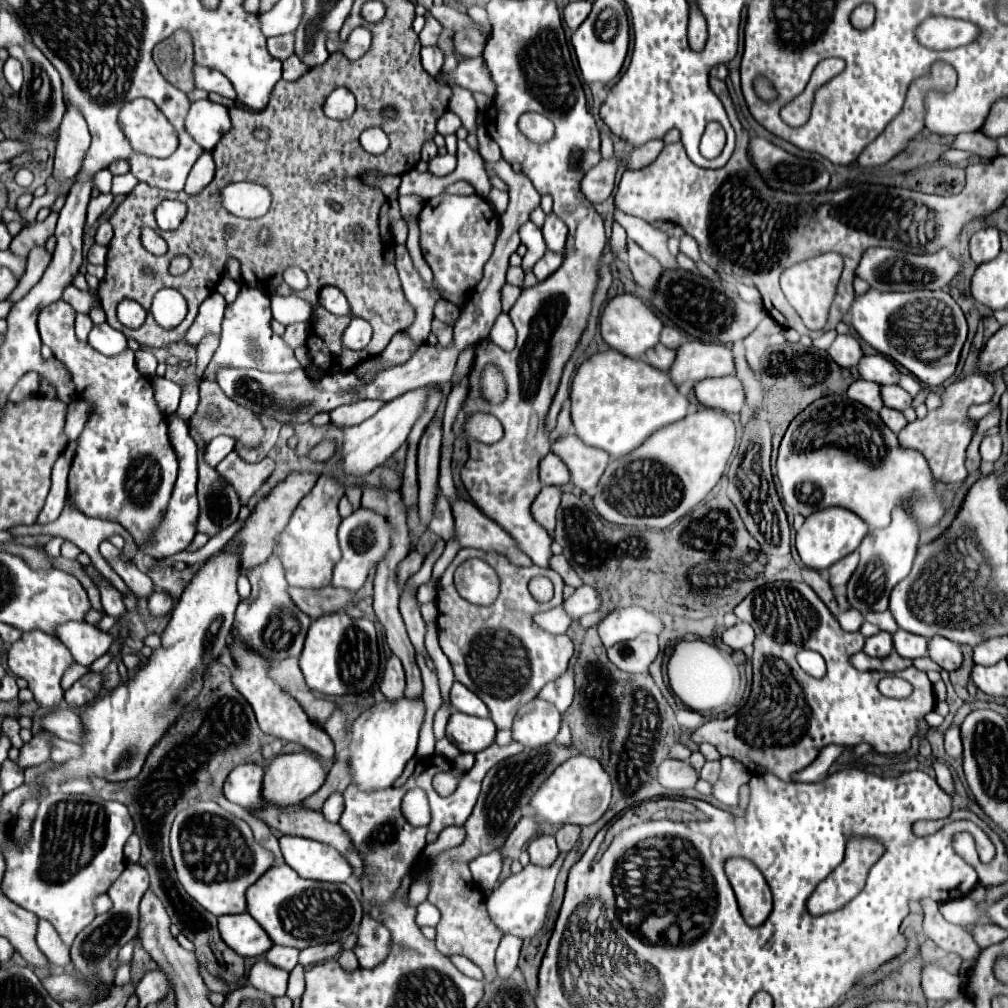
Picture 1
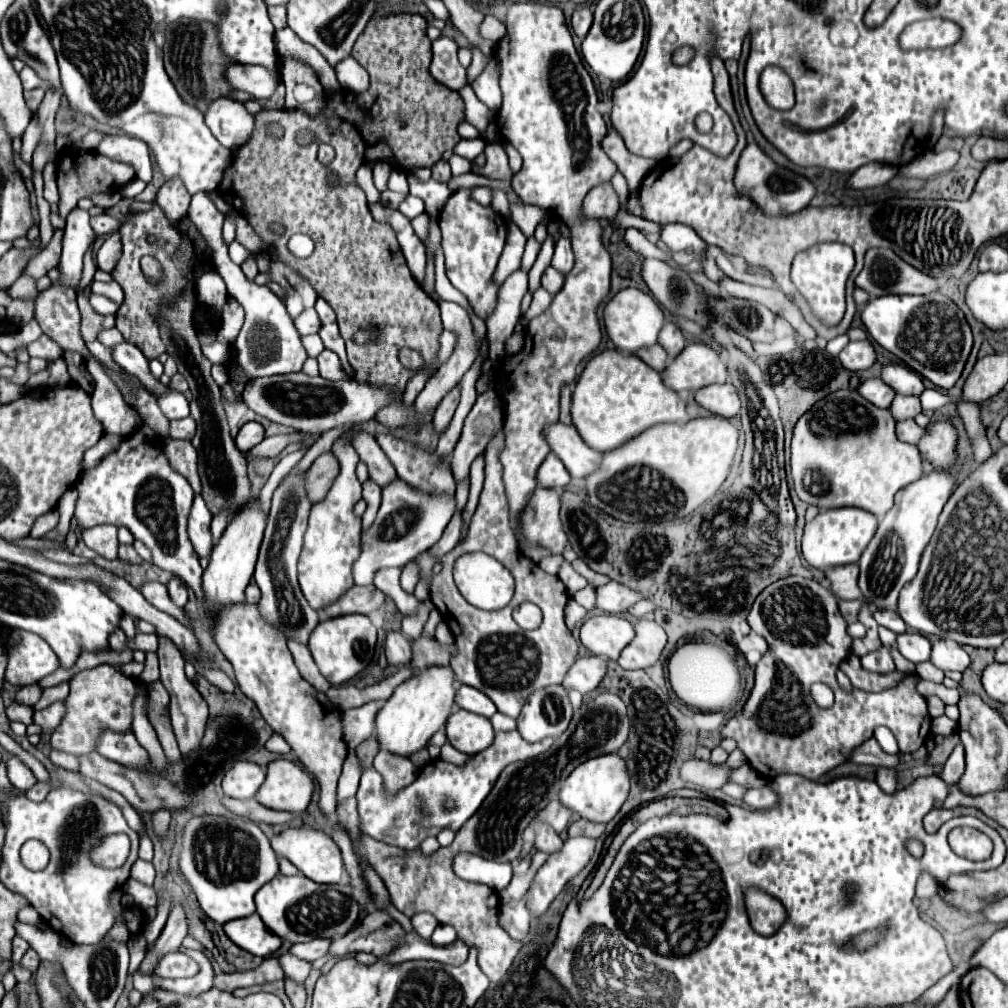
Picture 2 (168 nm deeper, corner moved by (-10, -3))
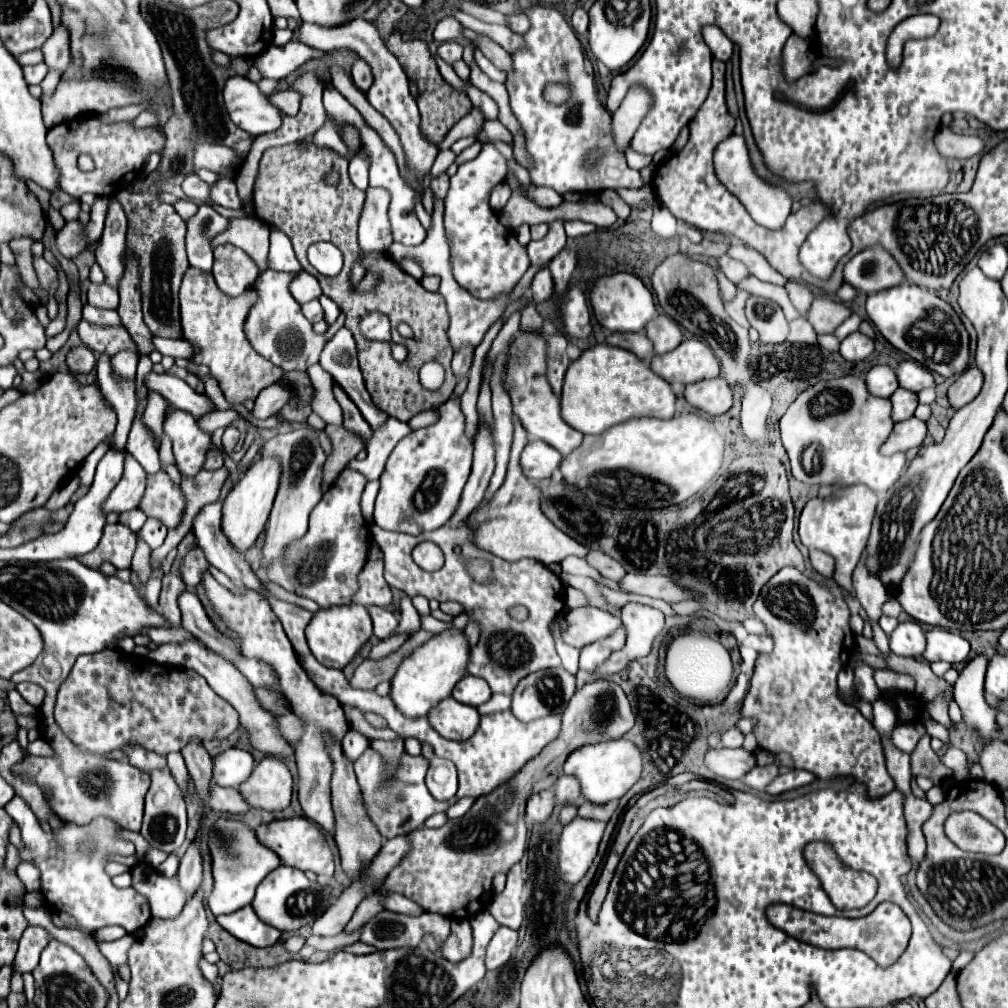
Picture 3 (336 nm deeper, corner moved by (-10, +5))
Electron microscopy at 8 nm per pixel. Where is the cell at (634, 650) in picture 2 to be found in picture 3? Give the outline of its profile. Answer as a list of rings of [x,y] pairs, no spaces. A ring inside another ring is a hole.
[[[628,602],[622,608],[620,620],[628,632],[626,646],[614,652],[604,664],[600,664],[594,670],[600,676],[612,676],[622,668],[626,668],[632,660],[648,656],[654,638],[664,628],[664,614],[660,610],[646,604],[636,604],[636,602]]]

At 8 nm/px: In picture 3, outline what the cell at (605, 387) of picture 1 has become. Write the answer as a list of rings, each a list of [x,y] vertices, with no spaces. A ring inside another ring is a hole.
[[[596,344],[584,350],[578,360],[570,362],[560,394],[562,416],[582,434],[600,434],[610,426],[640,416],[672,418],[674,402],[676,396],[666,380],[656,376],[632,352],[608,344]]]

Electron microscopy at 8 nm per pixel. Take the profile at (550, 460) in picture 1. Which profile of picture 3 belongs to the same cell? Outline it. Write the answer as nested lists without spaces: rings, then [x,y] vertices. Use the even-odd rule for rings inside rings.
[[[532,440],[524,446],[520,454],[520,468],[526,478],[530,480],[542,480],[552,476],[562,462],[562,456],[554,452],[548,444],[542,444],[540,440]]]

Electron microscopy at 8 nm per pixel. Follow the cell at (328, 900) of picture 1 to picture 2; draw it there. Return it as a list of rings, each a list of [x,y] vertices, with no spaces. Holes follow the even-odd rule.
[[[304,874],[282,876],[264,884],[256,894],[256,912],[262,922],[280,938],[296,944],[312,938],[332,940],[334,936],[344,936],[358,924],[360,904],[354,898],[350,884],[316,884]]]

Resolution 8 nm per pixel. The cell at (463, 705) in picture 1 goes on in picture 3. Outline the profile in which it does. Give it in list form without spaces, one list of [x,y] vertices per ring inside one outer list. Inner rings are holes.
[[[466,674],[456,686],[454,686],[454,692],[452,692],[452,698],[462,702],[462,704],[468,704],[468,706],[480,706],[484,702],[488,702],[492,696],[486,680],[482,678],[476,678],[476,676],[470,676]]]

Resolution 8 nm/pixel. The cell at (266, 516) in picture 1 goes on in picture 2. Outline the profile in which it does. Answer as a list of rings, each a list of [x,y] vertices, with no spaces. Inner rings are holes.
[[[326,452],[314,460],[310,470],[306,472],[306,484],[304,484],[310,502],[320,502],[322,496],[326,496],[334,478],[338,476],[338,470],[340,466],[332,452]]]

